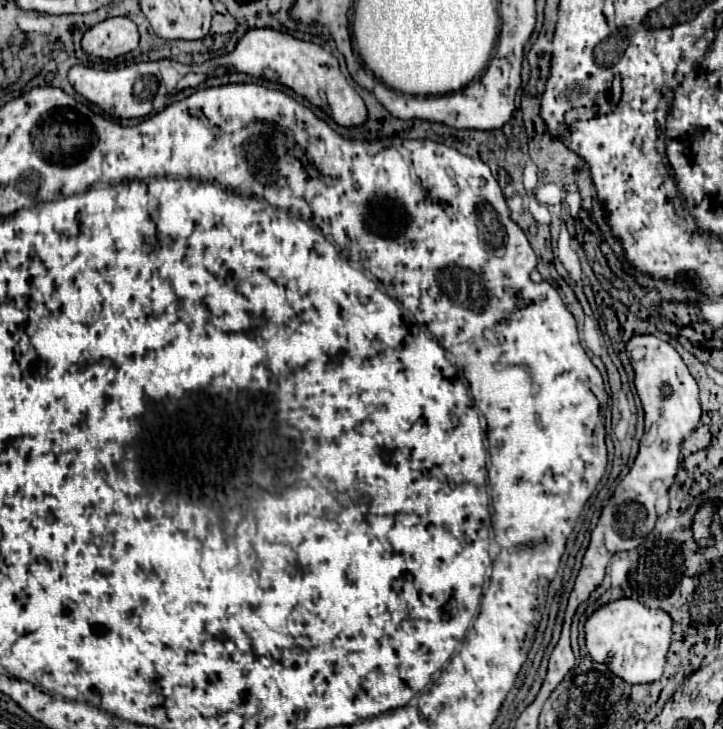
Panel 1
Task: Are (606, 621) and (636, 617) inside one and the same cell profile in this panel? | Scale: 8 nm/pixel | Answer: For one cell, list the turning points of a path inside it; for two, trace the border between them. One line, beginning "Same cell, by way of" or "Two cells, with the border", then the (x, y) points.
Same cell, by way of (621, 623)

